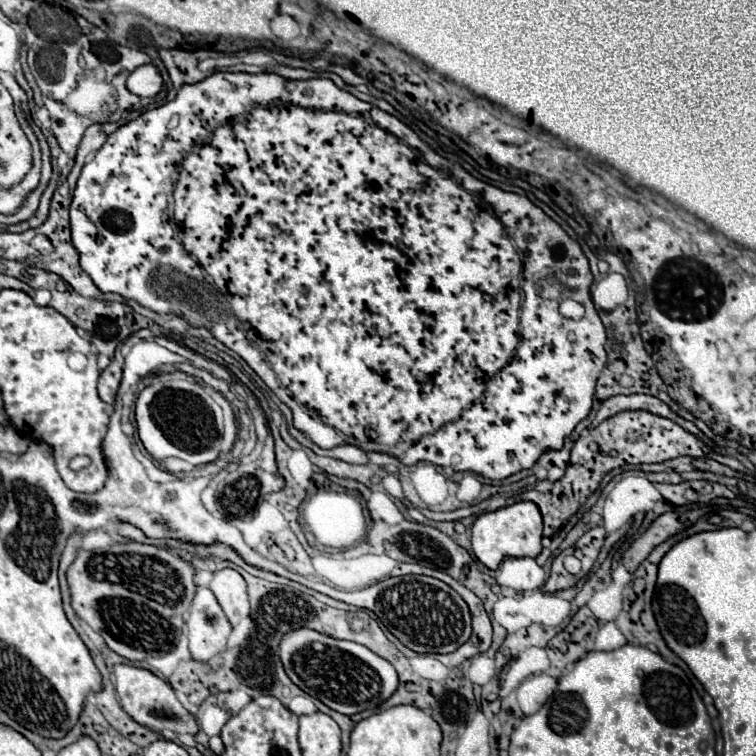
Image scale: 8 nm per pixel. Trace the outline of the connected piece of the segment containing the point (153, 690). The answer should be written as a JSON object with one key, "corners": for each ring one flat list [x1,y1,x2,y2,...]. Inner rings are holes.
{"corners":[[117,664,113,672,115,672,115,688,121,698,121,704,135,722,155,732,171,730,175,734,193,734,193,736,199,732,195,716,177,700,175,690,165,680,157,678,149,670,143,670,131,664]]}

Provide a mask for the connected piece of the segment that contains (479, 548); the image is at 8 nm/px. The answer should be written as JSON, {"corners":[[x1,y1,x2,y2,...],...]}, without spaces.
{"corners":[[517,502,507,508,481,514,473,524,473,538,471,538,473,554,489,570,497,570,497,566,505,556,535,558,541,552,541,530,543,530,541,512,533,502]]}

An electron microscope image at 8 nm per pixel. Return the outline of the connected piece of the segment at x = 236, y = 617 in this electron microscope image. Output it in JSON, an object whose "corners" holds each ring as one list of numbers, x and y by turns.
{"corners":[[225,568,213,574,211,590,221,604,227,620,231,626,239,624,241,618,249,616,249,598,247,598,247,584,237,570]]}

